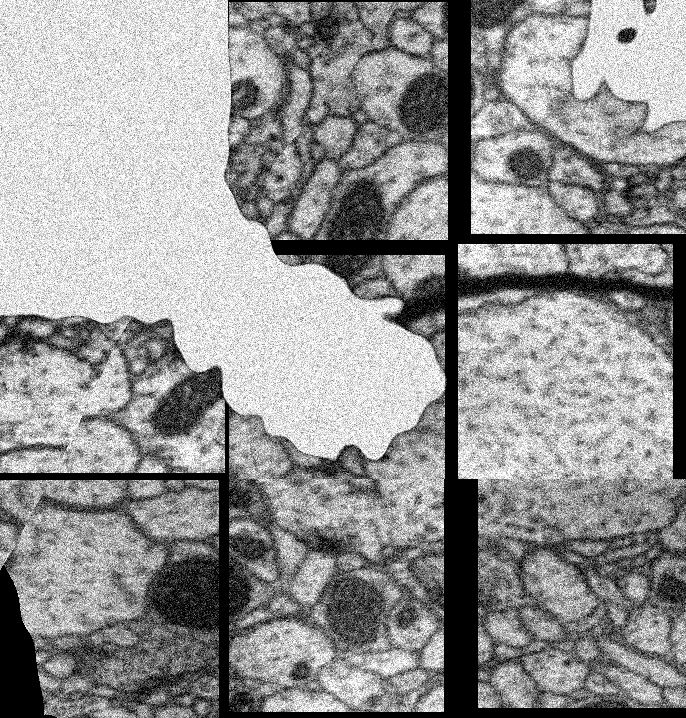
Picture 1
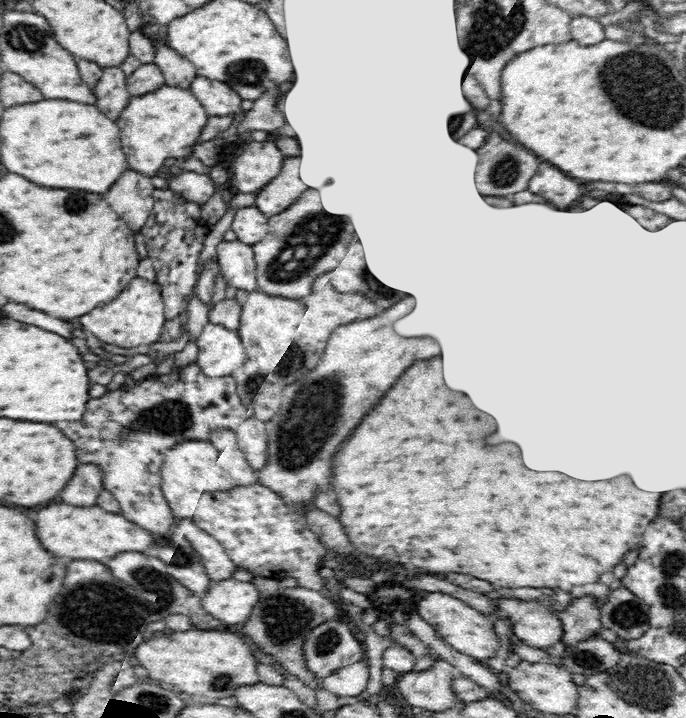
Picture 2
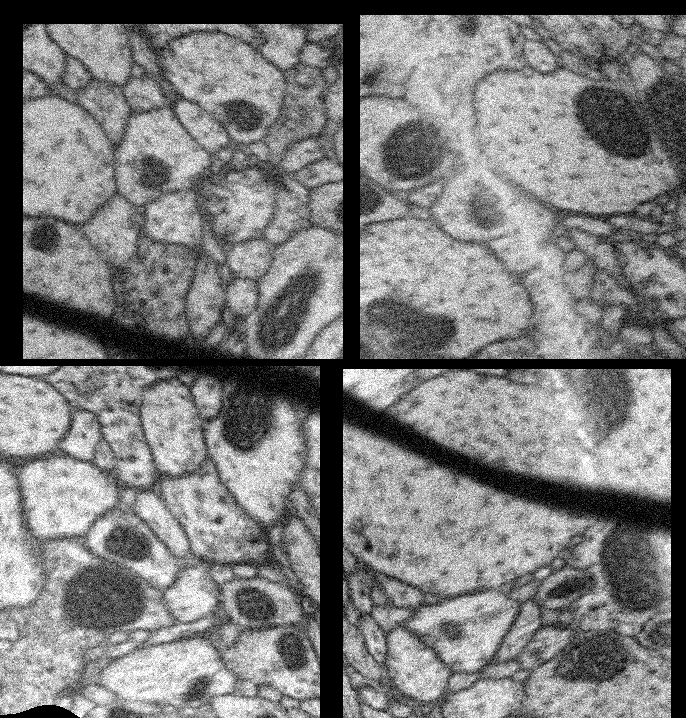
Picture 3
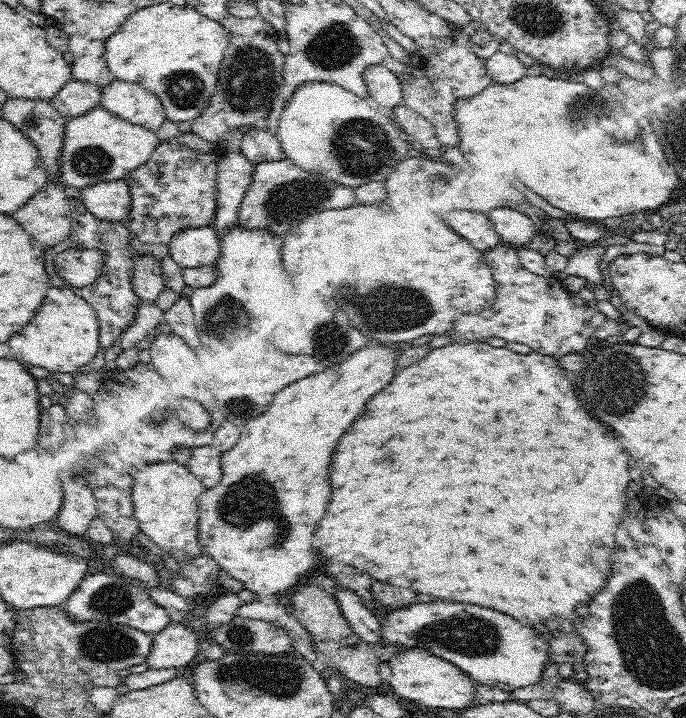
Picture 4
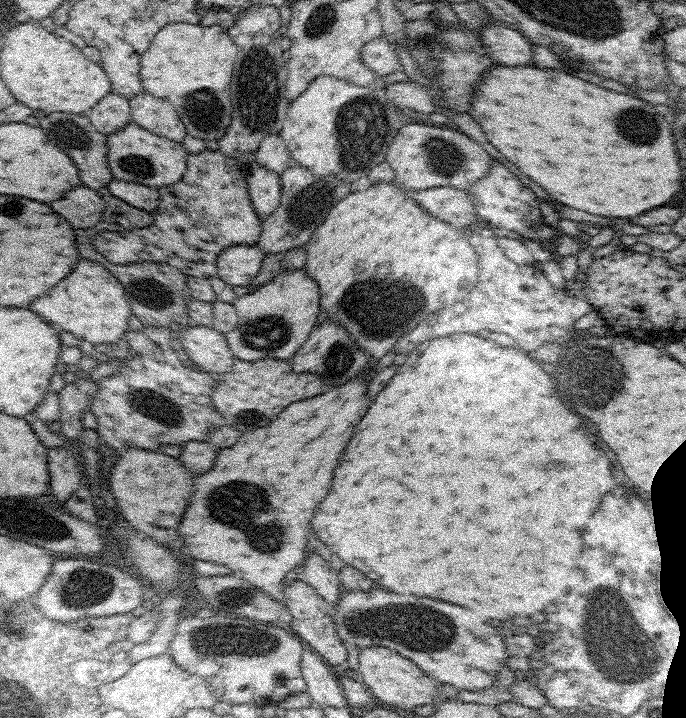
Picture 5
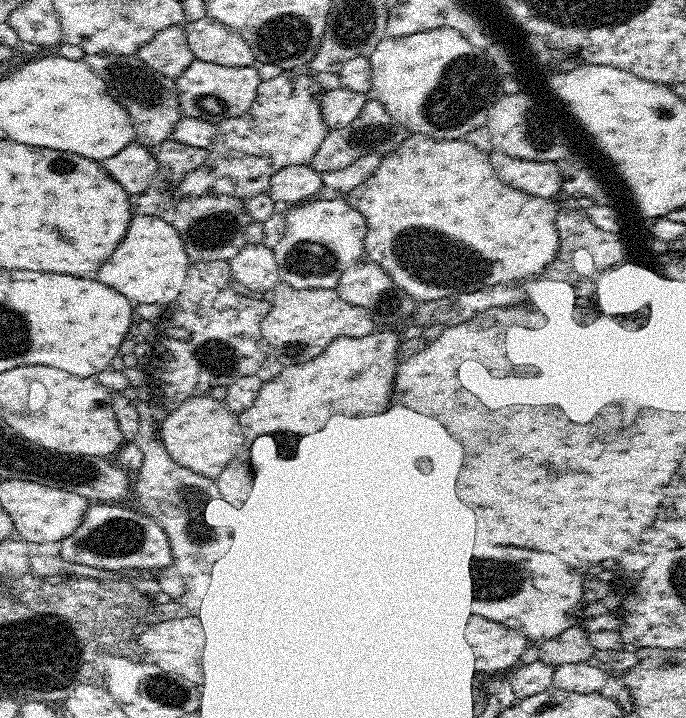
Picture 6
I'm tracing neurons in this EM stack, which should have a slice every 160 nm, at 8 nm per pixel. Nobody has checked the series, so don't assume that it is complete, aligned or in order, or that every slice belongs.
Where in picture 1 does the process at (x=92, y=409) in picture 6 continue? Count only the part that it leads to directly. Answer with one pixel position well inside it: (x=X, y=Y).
(x=86, y=459)

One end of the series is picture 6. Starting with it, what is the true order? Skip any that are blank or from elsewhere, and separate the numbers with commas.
6, 5, 4, 3, 2, 1

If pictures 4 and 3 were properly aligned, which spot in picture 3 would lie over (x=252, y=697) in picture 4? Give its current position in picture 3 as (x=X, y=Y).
(x=261, y=660)

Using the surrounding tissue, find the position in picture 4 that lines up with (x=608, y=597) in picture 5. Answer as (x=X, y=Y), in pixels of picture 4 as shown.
(x=637, y=603)

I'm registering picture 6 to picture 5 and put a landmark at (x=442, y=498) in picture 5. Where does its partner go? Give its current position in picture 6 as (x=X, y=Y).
(x=518, y=451)

